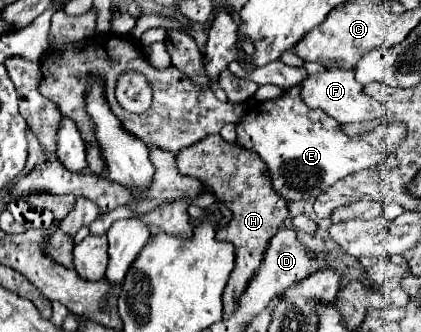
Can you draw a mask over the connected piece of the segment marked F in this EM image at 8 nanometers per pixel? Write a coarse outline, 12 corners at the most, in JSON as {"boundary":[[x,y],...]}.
{"boundary":[[325,67],[299,85],[301,99],[337,123],[383,120],[385,108],[355,69]]}

